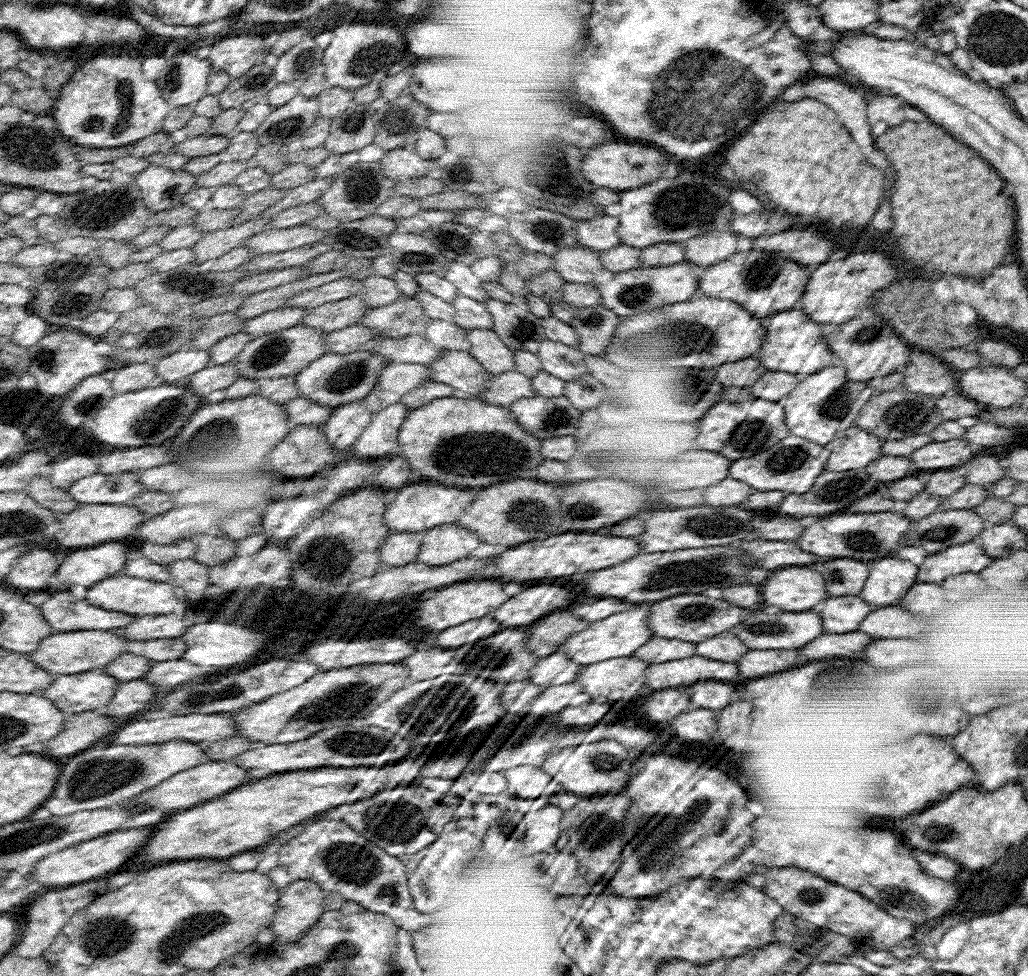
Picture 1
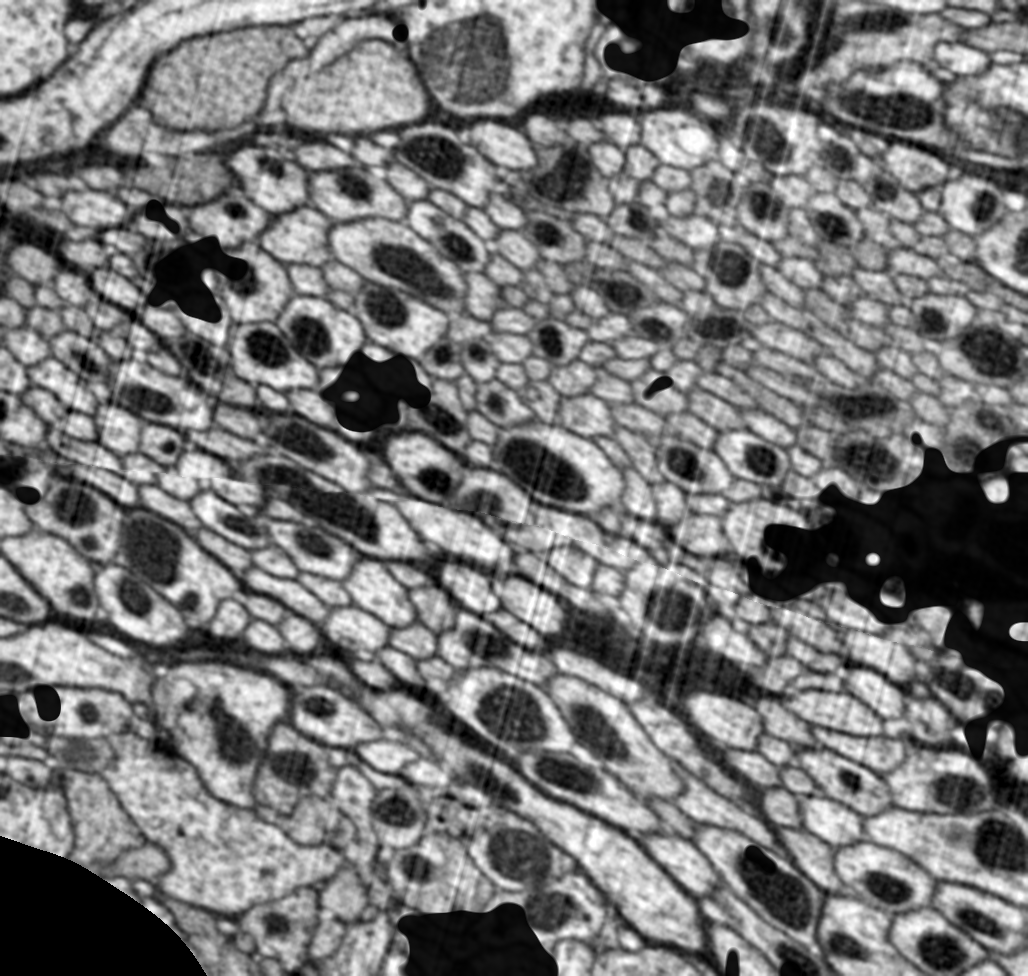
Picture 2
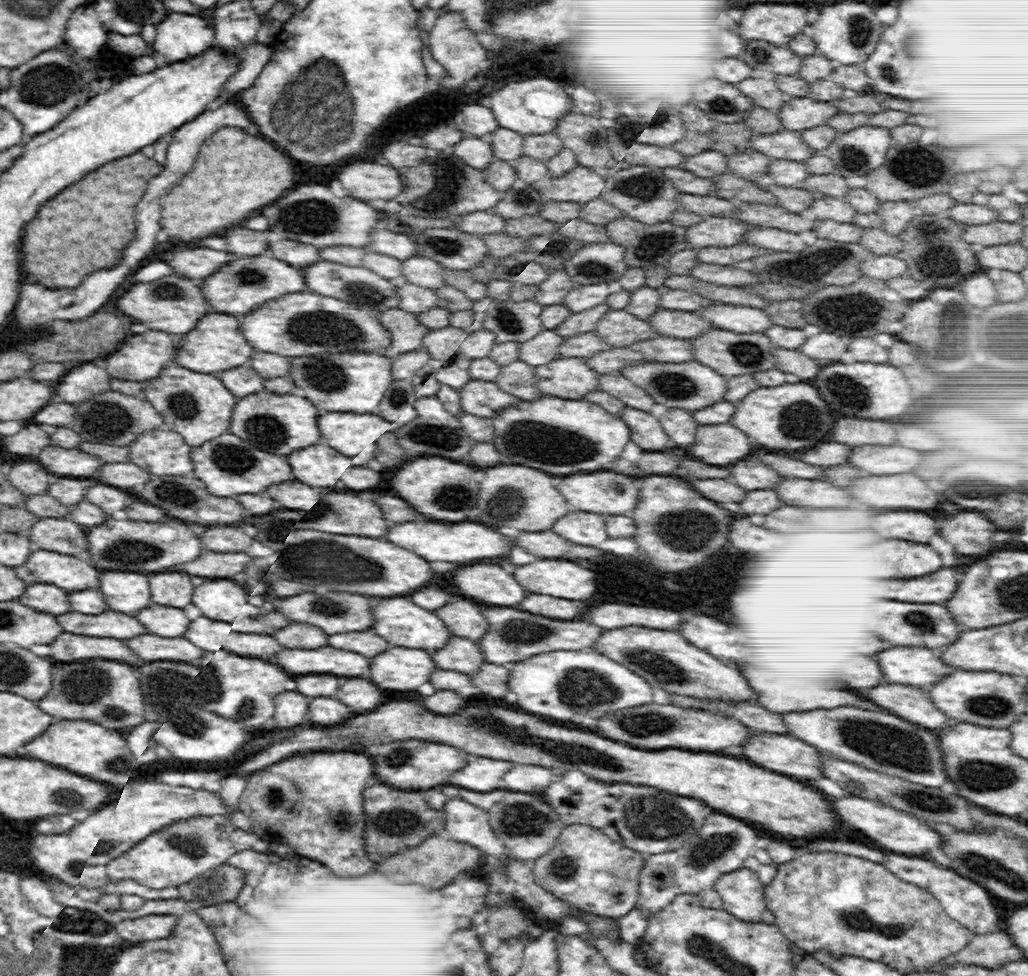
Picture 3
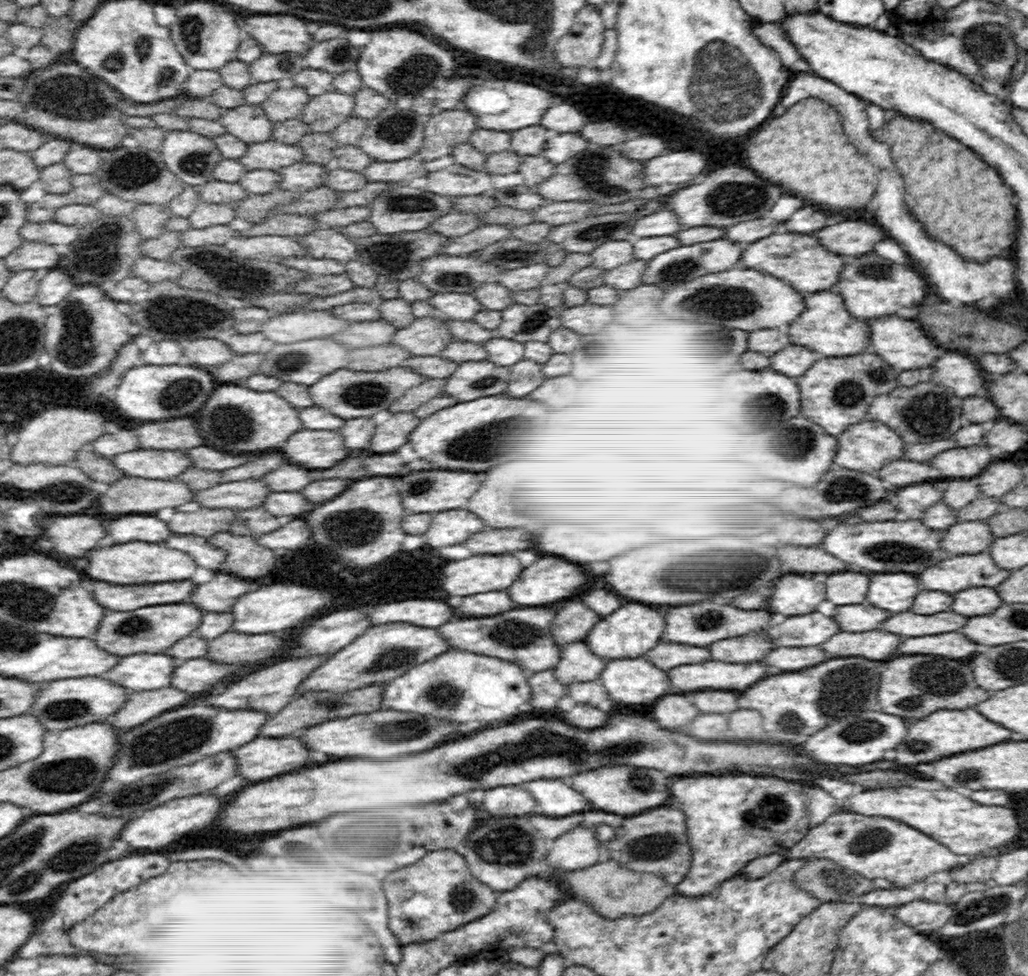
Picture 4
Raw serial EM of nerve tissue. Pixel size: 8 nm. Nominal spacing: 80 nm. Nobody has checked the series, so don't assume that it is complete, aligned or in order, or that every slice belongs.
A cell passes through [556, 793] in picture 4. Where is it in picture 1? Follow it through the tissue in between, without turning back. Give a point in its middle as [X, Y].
[523, 780]

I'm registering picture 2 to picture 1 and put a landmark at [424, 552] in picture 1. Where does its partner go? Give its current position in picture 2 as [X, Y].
[594, 581]

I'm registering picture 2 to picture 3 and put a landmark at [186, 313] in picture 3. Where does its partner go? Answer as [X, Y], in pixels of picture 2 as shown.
[273, 190]

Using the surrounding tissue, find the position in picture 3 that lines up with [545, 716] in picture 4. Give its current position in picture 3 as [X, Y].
[481, 700]

